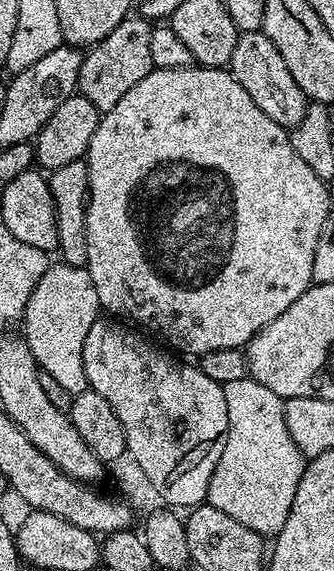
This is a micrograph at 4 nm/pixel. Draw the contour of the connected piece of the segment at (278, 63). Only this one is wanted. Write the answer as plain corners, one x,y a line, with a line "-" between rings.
264,31
240,34
238,46
234,46
230,71
232,77
242,86
242,90
246,90
250,98
254,98
258,110
274,118
274,122
278,122
283,128
290,130
302,118
302,114
306,114
310,103
308,97
302,94
298,82
294,82
282,54
278,54
274,42
266,38

